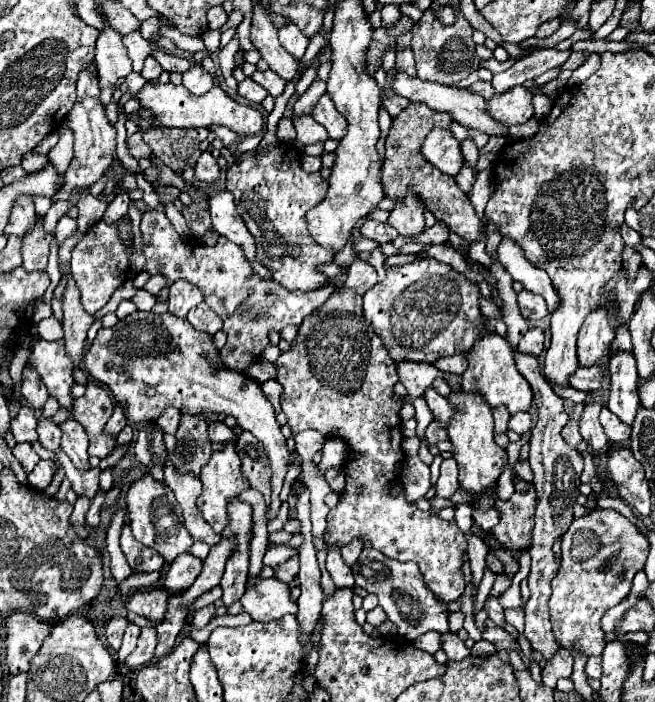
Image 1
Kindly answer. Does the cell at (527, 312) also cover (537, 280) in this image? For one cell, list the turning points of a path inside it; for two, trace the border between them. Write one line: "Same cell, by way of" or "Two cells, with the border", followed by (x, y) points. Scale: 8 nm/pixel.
Two cells, with the border (524, 289), (532, 291), (532, 293), (542, 295), (542, 297), (546, 300), (549, 309), (549, 314)

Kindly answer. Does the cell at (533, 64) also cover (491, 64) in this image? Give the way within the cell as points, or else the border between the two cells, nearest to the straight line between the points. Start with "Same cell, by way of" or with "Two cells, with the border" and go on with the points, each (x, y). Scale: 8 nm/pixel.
Two cells, with the border (493, 75), (507, 71), (518, 59)

